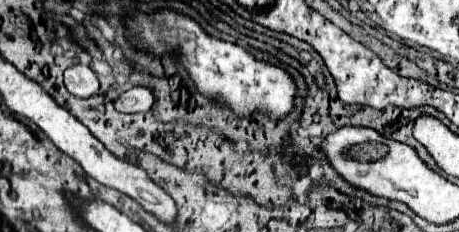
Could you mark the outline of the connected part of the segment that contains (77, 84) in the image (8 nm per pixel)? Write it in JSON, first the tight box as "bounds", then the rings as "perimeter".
{"bounds":[65,73,99,99],"perimeter":[[[69,73],[69,77],[65,77],[65,87],[71,95],[87,99],[93,97],[99,91],[99,81],[97,77],[81,77],[83,73]]]}

